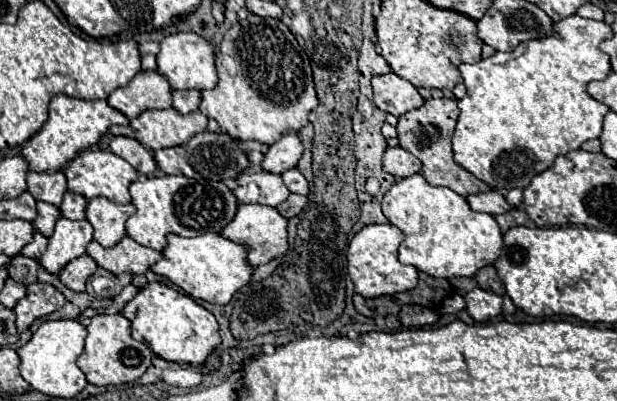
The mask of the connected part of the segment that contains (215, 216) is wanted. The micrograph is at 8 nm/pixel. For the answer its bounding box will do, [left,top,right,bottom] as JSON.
[126,176,238,250]

